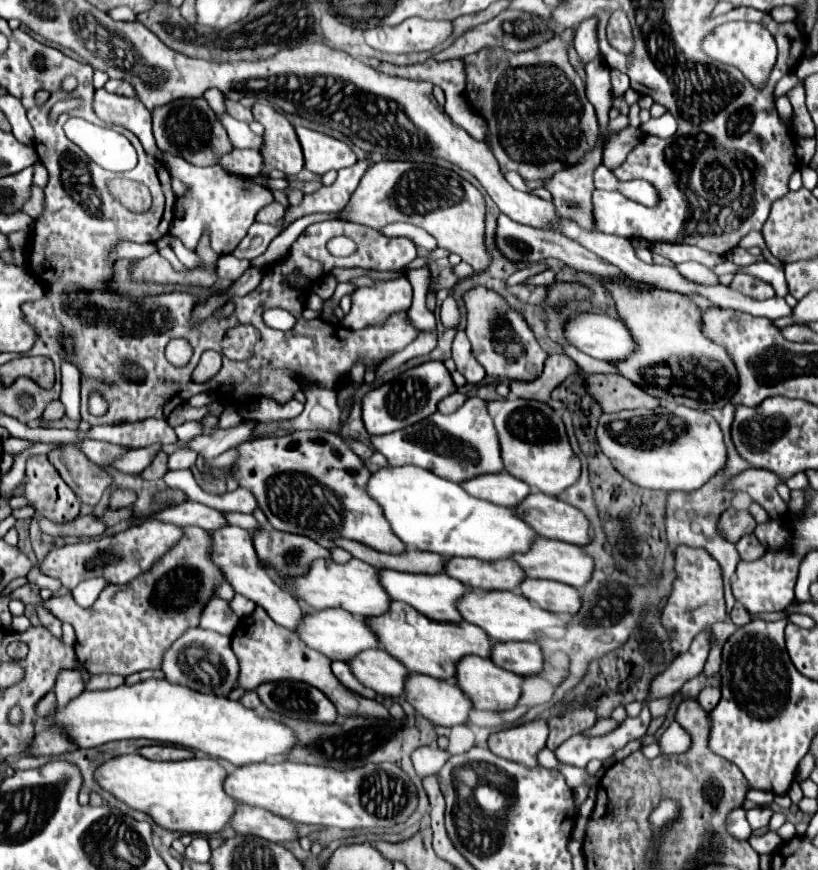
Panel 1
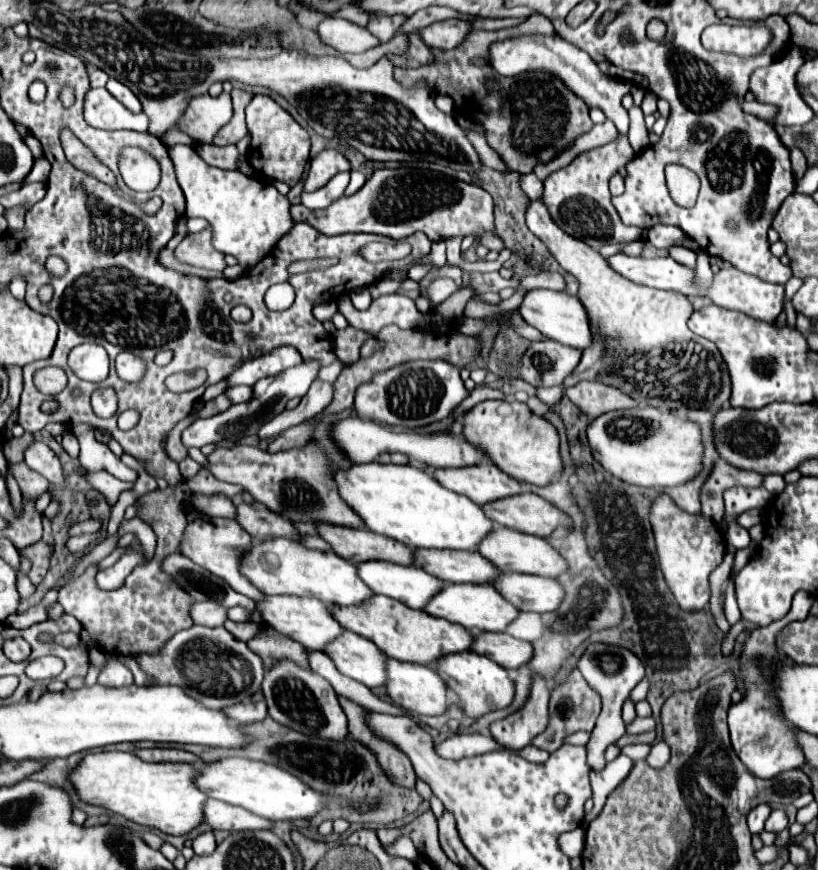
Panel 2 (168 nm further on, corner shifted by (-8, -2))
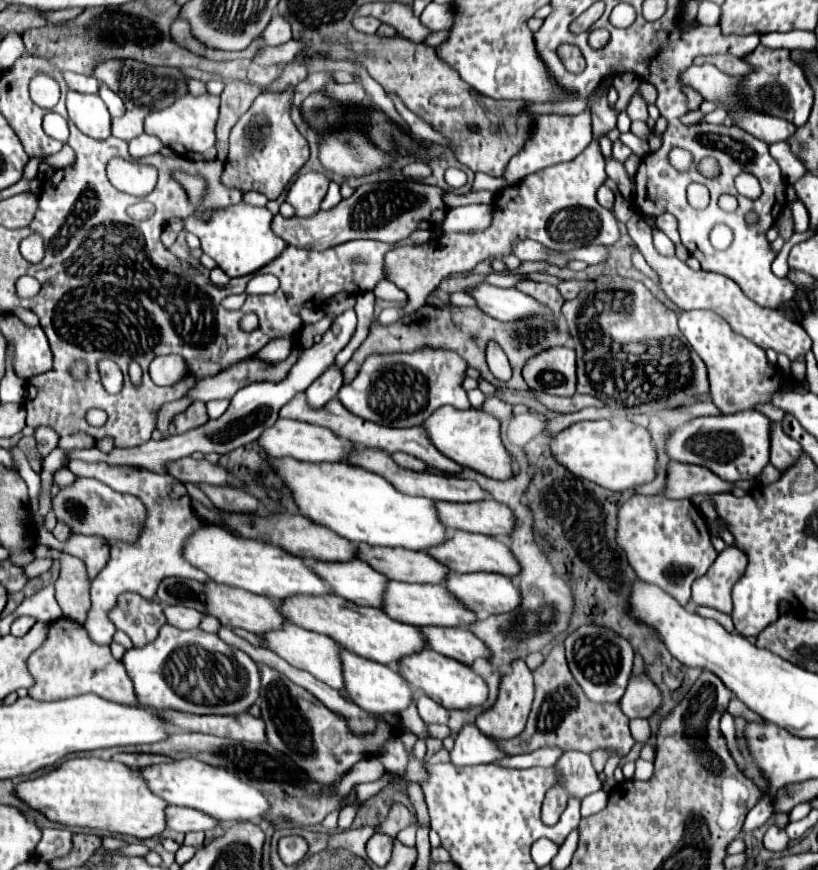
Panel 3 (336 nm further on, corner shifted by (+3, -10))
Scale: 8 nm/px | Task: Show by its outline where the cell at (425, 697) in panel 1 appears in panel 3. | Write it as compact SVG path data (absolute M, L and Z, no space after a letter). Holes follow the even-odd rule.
M341 651L341 669L343 669L343 679L345 679L345 691L353 703L357 703L363 711L369 711L373 715L381 713L401 713L413 697L413 691L401 675L389 665L375 663L371 659L353 655L351 651Z

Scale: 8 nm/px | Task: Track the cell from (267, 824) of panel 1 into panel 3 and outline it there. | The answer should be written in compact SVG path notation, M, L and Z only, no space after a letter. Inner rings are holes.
M167 807L165 823L167 823L167 829L181 831L181 833L207 831L217 825L217 821L213 817L209 817L197 809L189 809L189 807Z

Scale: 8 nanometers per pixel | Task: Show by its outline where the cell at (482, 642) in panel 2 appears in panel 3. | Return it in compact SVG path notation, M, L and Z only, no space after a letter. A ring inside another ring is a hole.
M419 627L425 635L429 649L471 665L475 659L487 659L489 651L469 629L465 627Z

